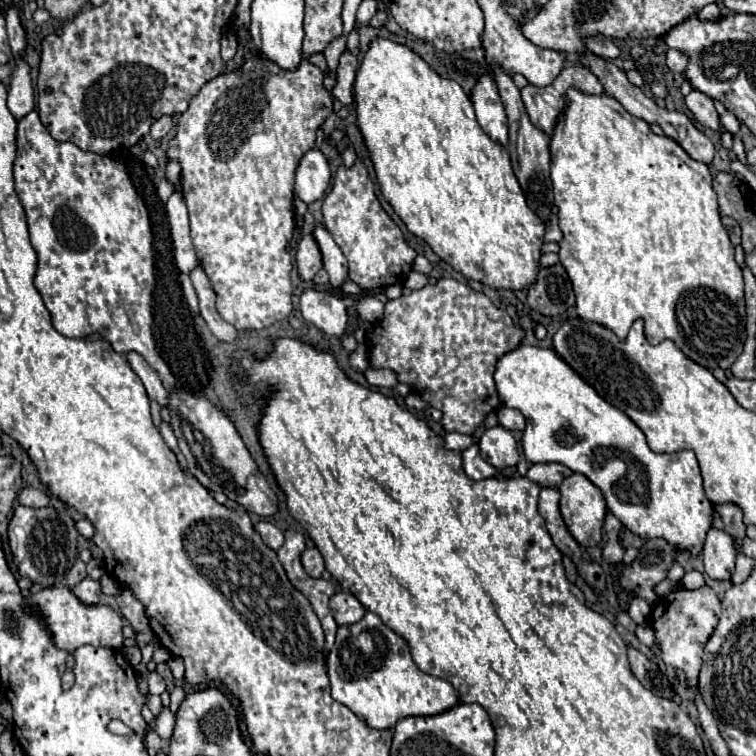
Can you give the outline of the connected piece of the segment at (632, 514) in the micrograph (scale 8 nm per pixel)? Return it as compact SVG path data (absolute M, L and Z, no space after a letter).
M520 345L516 351L510 351L508 355L504 355L504 359L500 359L500 363L496 365L496 373L494 373L494 381L496 381L496 389L498 389L498 395L500 395L500 401L504 403L504 407L512 407L512 409L518 409L522 411L522 415L526 417L526 429L524 429L524 437L522 437L522 447L524 447L524 455L530 463L562 463L566 467L570 467L574 473L582 473L584 477L588 477L604 495L606 499L606 505L608 505L608 511L614 513L624 527L628 527L634 535L642 537L642 539L656 539L656 537L662 537L666 539L676 551L688 551L692 557L700 555L702 553L702 545L704 545L704 539L706 539L706 533L712 529L714 525L714 505L706 499L706 493L704 493L704 485L702 485L702 475L700 475L700 465L698 465L698 459L692 451L678 451L678 453L654 453L648 443L646 443L646 437L644 433L640 431L640 427L628 417L624 415L624 411L616 409L614 405L610 405L606 399L602 399L596 389L592 385L588 385L558 353L556 349L546 349L546 347L532 347L532 345Z

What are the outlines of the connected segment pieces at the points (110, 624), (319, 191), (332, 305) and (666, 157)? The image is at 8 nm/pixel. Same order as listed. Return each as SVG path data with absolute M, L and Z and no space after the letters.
M66 585L62 587L50 587L44 591L38 591L26 599L28 605L32 605L40 615L44 615L48 629L54 635L54 643L60 649L66 651L76 651L78 647L84 645L94 645L94 647L110 647L110 649L124 649L124 619L118 611L114 611L106 603L96 603L96 605L84 605Z
M310 149L296 169L294 193L304 203L314 203L316 199L322 199L330 180L331 171L326 157L318 149Z
M308 289L300 297L302 317L330 337L342 337L348 327L348 301L336 295Z
M576 89L566 91L566 109L562 111L558 125L552 133L550 143L552 155L552 185L554 185L554 205L558 207L560 229L564 239L560 241L560 263L564 265L568 277L572 279L572 287L576 293L576 313L580 319L598 323L608 327L620 341L626 339L628 329L636 319L644 321L644 337L648 343L662 343L670 339L676 347L694 363L702 365L708 371L716 367L730 371L732 363L742 355L744 341L746 341L746 307L744 307L744 281L742 269L734 261L734 245L728 239L726 229L720 223L720 209L716 201L716 191L712 189L712 175L708 165L694 161L688 153L664 135L654 135L650 125L642 119L632 117L624 107L610 95L584 95Z

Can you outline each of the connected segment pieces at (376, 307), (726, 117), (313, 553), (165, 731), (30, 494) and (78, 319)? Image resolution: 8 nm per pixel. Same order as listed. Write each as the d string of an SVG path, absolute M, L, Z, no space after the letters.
M360 295L356 297L356 305L354 305L358 317L362 321L368 321L368 323L376 323L382 319L382 313L384 313L384 303L378 301L376 297L372 295Z
M724 113L722 117L720 117L720 123L722 123L722 127L726 129L726 131L730 131L732 135L734 133L738 133L738 129L740 129L740 119L734 115L734 113Z
M308 547L304 553L302 553L302 565L306 569L306 573L310 577L320 577L324 573L324 559L322 559L322 553L316 549L316 547Z
M164 707L164 711L156 719L156 733L162 739L170 739L172 737L172 729L174 729L174 713Z
M26 487L26 489L20 491L18 501L20 501L20 505L26 505L26 507L34 507L34 509L38 509L38 507L48 507L48 501L50 501L50 499L48 499L48 495L46 495L42 489Z
M36 111L18 121L18 153L14 161L14 187L26 211L30 241L38 255L34 287L50 311L54 329L66 337L84 339L100 335L116 353L140 353L158 373L170 395L178 395L178 381L156 351L152 339L152 291L154 291L154 247L146 205L120 161L86 153L74 143L56 141L48 129L34 119Z

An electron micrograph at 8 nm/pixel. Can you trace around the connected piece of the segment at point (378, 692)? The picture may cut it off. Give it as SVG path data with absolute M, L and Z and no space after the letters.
M366 613L354 625L338 627L336 643L326 659L332 697L346 705L370 729L394 729L404 717L440 715L460 703L460 693L446 681L422 673L404 637L382 623L376 613Z

